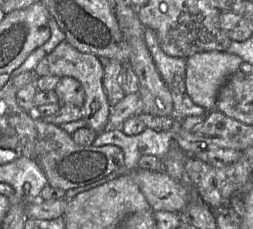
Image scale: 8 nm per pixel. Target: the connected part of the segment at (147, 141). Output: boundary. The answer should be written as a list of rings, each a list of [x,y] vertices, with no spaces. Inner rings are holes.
[[[146,127],[136,135],[126,135],[121,128],[106,128],[96,135],[92,145],[116,145],[123,151],[125,166],[129,170],[138,168],[143,155],[163,158],[171,147],[172,134]]]

